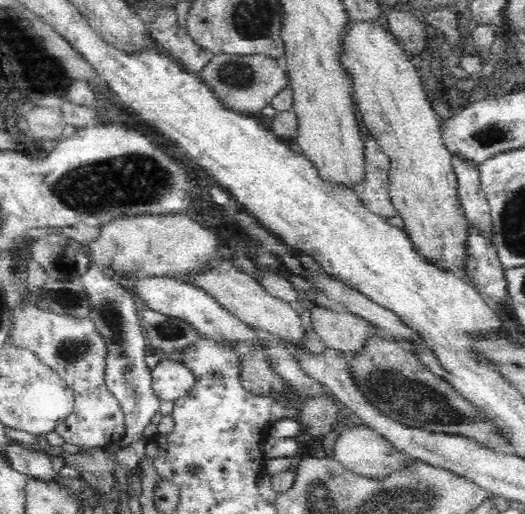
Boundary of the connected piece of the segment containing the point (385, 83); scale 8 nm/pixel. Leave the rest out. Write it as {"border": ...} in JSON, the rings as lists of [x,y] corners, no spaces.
{"border":[[[351,21],[344,39],[345,55],[341,57],[344,66],[353,74],[355,84],[354,105],[363,116],[363,123],[370,134],[377,140],[381,149],[390,157],[389,193],[392,204],[401,216],[412,248],[427,263],[450,271],[460,277],[465,276],[465,267],[469,257],[469,229],[471,225],[466,218],[460,202],[457,174],[453,166],[452,153],[443,143],[439,129],[439,116],[433,109],[428,94],[425,93],[417,70],[404,49],[378,21],[359,23]]]}

